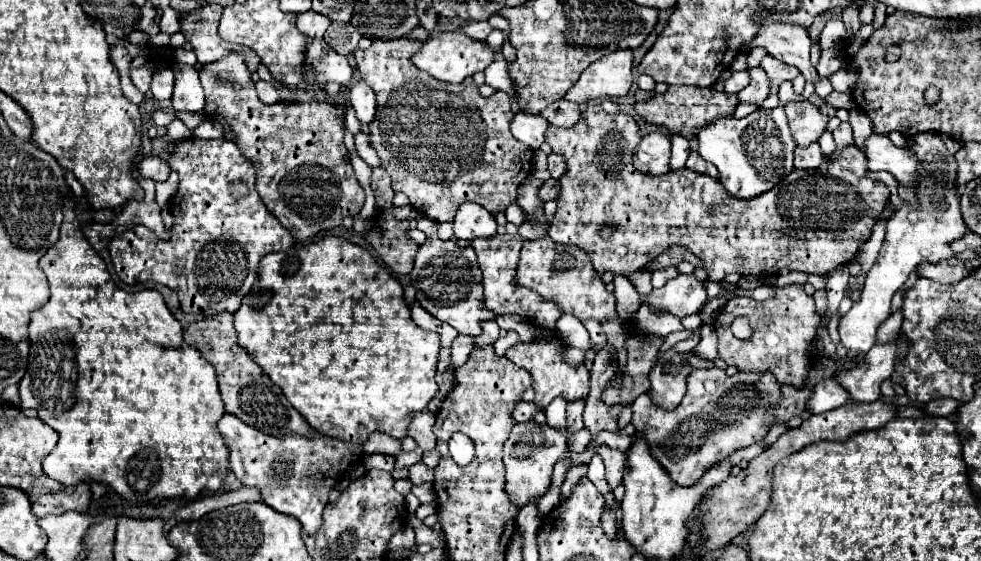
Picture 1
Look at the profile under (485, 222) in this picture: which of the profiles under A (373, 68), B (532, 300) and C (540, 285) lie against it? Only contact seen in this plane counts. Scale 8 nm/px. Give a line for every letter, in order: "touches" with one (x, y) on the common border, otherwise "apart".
A: touches (473, 202)
B: touches (477, 237)
C: apart

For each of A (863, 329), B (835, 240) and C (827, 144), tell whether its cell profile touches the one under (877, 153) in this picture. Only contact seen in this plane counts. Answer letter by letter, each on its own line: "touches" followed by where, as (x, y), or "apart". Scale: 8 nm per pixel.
A: touches (918, 168)
B: touches (866, 158)
C: apart

